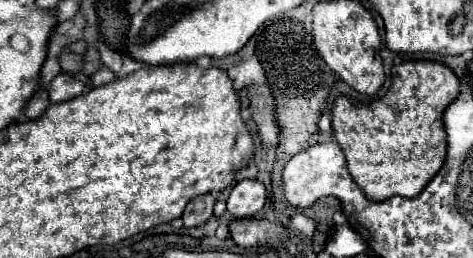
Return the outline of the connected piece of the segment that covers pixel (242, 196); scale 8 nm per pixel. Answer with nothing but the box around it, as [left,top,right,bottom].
[226,179,266,219]

